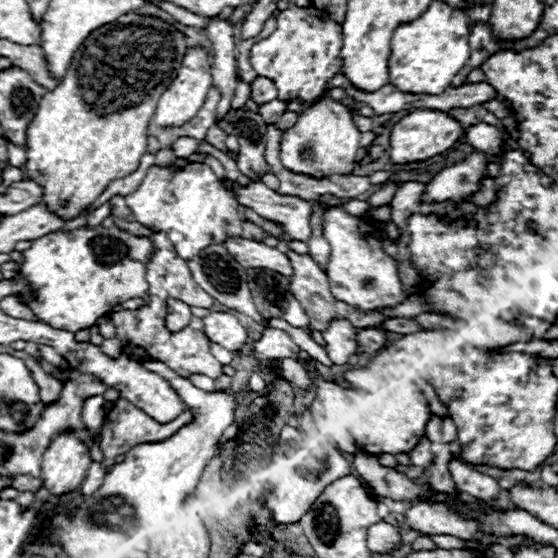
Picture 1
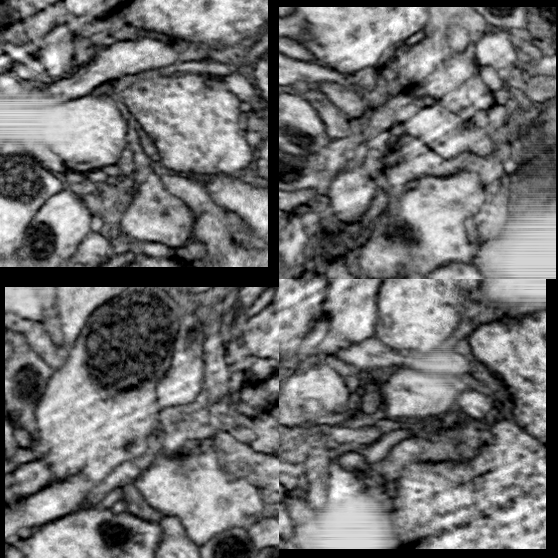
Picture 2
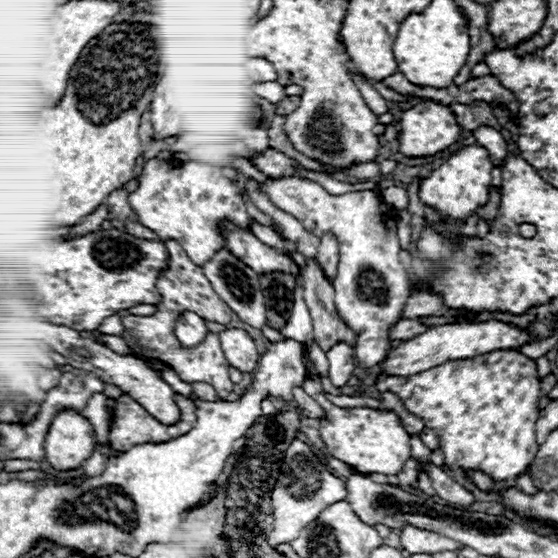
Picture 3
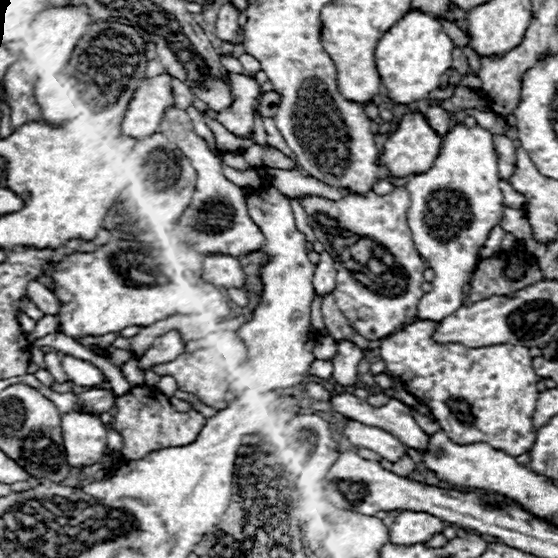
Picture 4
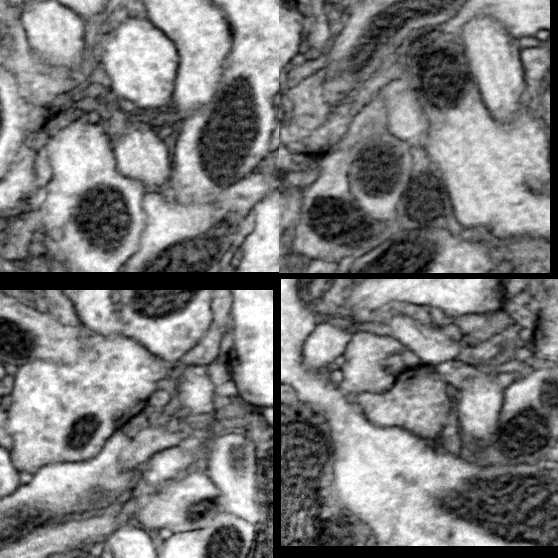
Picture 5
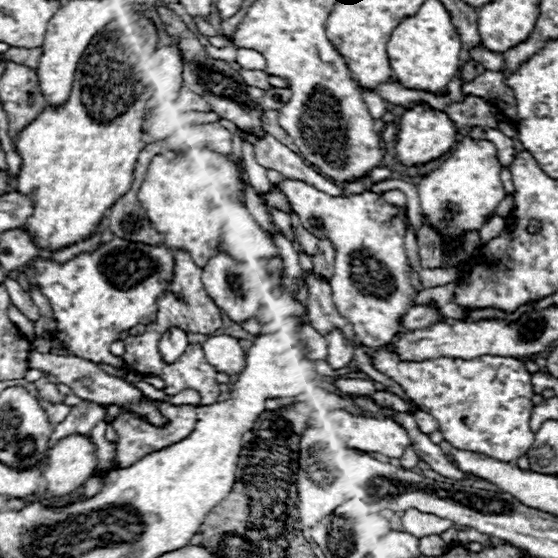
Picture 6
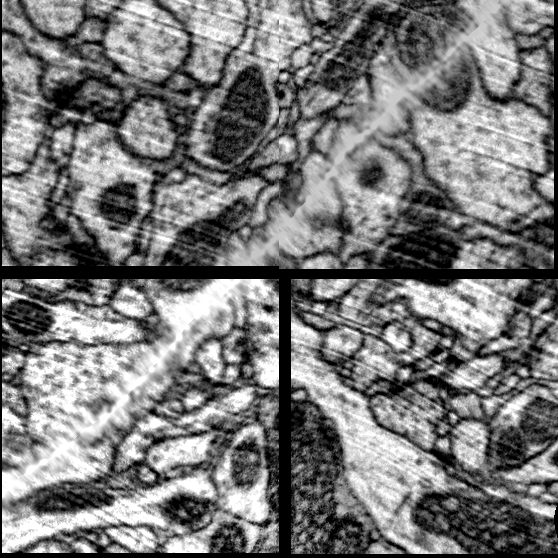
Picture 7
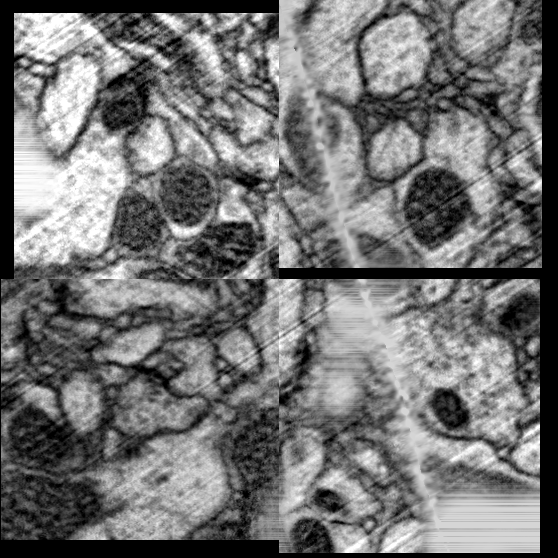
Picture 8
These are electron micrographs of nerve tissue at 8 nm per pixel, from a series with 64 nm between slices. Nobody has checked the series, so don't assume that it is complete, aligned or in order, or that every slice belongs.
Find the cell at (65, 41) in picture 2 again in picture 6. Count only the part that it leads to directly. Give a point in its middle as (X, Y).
(340, 349)

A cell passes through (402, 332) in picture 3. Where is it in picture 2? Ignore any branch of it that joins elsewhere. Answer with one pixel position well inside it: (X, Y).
(95, 41)

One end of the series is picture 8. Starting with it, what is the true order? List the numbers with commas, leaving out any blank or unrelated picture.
8, 5, 4, 7, 6, 3, 1, 2

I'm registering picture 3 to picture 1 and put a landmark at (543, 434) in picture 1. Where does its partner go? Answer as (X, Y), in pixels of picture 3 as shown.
(523, 441)

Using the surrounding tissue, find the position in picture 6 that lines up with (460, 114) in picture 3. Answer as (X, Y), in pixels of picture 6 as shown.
(458, 112)

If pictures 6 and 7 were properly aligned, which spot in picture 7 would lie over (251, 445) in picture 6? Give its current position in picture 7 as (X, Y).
(326, 434)

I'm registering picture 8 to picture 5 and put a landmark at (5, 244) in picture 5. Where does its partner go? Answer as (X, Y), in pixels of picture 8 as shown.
(532, 232)

